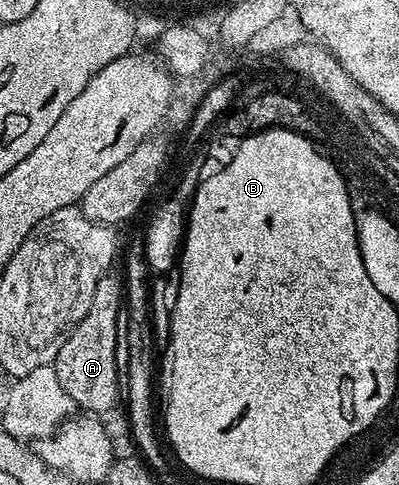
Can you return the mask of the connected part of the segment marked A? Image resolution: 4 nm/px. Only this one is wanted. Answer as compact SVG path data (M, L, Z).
M106 274L99 278L95 298L91 298L91 310L73 327L51 365L59 378L59 386L67 390L78 409L89 414L111 411L117 404L117 395L123 392L115 360L116 318L117 312L123 308L123 280L113 275Z

